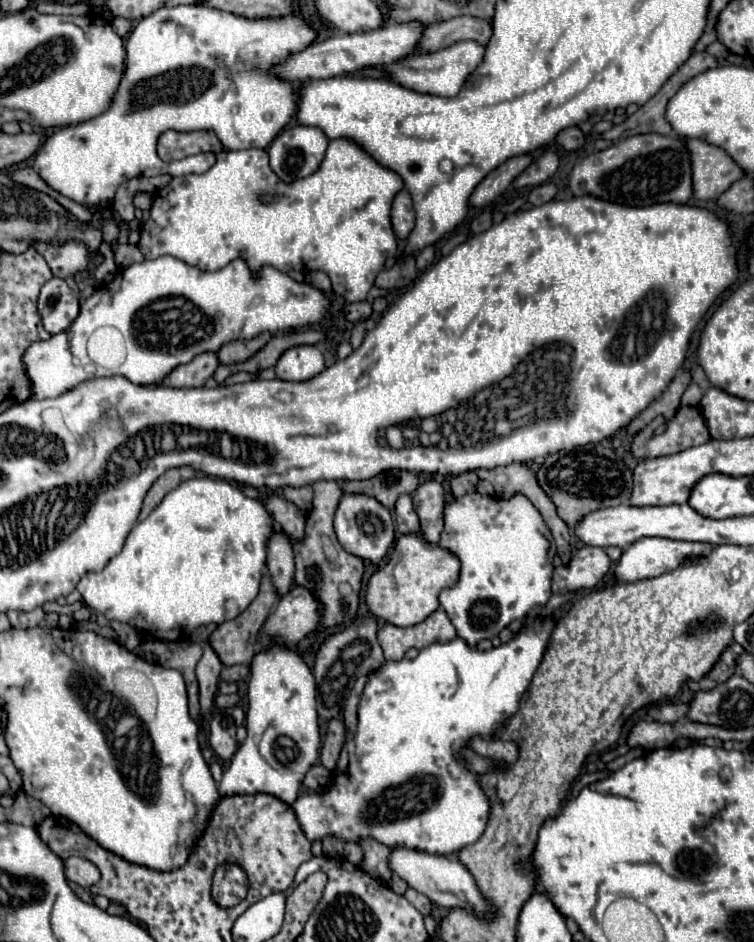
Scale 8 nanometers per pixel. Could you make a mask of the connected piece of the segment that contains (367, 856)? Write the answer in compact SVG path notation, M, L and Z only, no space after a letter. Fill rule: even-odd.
M366 836L366 838L360 838L360 848L364 852L364 860L360 864L360 868L364 872L368 872L372 878L376 880L382 880L382 882L388 882L390 880L390 868L388 868L388 854L390 854L390 848L380 844L378 840Z

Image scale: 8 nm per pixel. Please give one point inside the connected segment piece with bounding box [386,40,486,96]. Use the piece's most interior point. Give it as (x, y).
(442, 73)

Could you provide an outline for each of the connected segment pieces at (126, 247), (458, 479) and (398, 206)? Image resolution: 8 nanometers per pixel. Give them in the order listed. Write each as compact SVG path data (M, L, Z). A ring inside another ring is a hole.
M114 242L112 248L114 248L116 264L118 264L120 268L128 268L130 264L144 260L144 254L138 250L138 246L130 246L130 244L118 244L118 246L116 246L116 242Z
M464 472L464 474L458 474L458 476L454 476L454 478L450 480L450 490L452 490L454 496L464 496L464 494L476 490L476 486L472 484L470 474Z
M400 190L392 204L392 228L400 240L406 240L412 232L414 218L416 212L412 208L412 196L408 196L408 190Z

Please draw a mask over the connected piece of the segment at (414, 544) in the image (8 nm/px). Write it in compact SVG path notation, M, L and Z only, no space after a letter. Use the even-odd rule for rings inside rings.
M420 534L400 536L388 562L376 570L366 586L366 606L380 620L394 626L414 626L428 618L438 608L438 594L442 588L450 588L458 580L460 562L454 554L440 546L432 546L422 540Z

